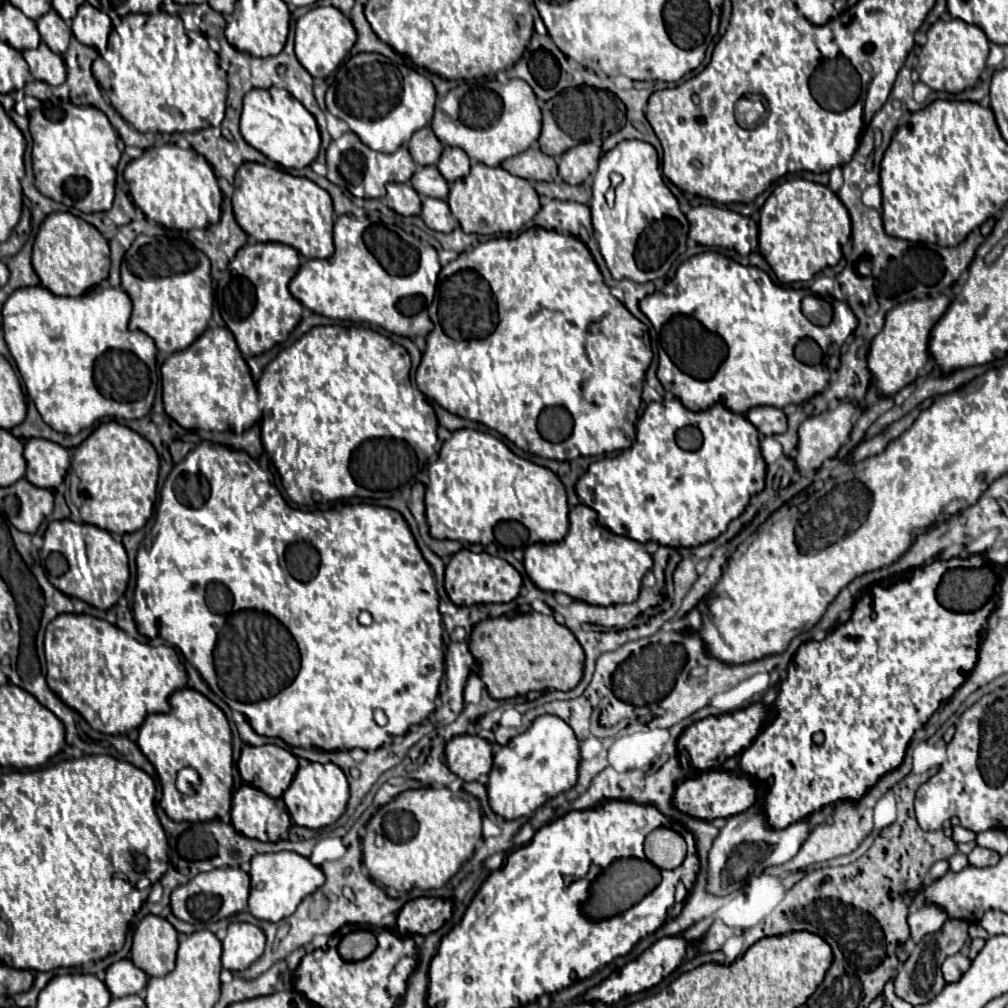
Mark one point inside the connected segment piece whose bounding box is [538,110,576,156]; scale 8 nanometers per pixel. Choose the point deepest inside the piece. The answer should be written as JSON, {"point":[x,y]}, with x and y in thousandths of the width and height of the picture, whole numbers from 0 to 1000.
{"point":[549,140]}

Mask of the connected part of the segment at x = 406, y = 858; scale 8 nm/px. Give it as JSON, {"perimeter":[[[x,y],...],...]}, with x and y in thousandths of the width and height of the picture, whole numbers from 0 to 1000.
{"perimeter":[[[417,782],[401,784],[389,794],[389,802],[403,804],[411,810],[415,821],[411,831],[401,837],[387,835],[377,815],[367,815],[363,819],[363,829],[359,833],[359,855],[371,875],[387,879],[393,883],[407,881],[438,881],[456,861],[456,857],[468,851],[472,835],[478,831],[478,804],[470,790],[464,786],[446,786],[444,782]]]}

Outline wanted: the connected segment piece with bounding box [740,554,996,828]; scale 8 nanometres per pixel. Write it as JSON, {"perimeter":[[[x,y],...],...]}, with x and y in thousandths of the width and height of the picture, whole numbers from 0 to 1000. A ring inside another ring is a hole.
{"perimeter":[[[962,550],[958,555],[929,555],[883,581],[859,583],[847,597],[841,617],[823,625],[813,637],[794,639],[782,659],[782,671],[774,681],[762,718],[734,752],[734,764],[752,772],[758,780],[758,806],[766,821],[780,821],[815,804],[825,794],[853,794],[877,768],[893,760],[907,726],[921,716],[933,696],[940,694],[964,667],[974,623],[988,603],[988,597],[982,595],[982,599],[966,607],[938,605],[929,593],[935,571],[941,564],[971,563],[977,559],[976,550]],[[861,605],[869,611],[861,611]],[[810,726],[817,728],[815,738],[808,738],[806,730]]]}

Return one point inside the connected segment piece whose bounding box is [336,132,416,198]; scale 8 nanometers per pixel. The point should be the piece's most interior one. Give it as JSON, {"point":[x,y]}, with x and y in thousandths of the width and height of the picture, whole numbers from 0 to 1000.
{"point":[357,164]}

